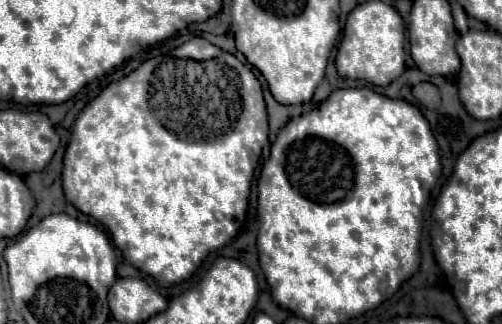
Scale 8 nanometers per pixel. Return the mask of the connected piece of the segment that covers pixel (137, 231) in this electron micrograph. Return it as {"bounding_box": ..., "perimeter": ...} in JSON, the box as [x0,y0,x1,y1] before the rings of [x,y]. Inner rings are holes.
{"bounding_box":[63,46,268,286],"perimeter":[[[209,46],[207,54],[199,54],[199,56],[195,54],[195,58],[157,56],[157,58],[143,62],[129,76],[125,76],[117,82],[111,82],[77,116],[73,130],[71,130],[71,140],[65,150],[65,158],[63,158],[63,192],[65,192],[65,198],[79,212],[95,218],[111,232],[115,246],[123,252],[123,256],[129,264],[133,264],[141,272],[155,278],[161,286],[173,286],[173,284],[179,284],[179,282],[185,282],[187,278],[191,278],[191,274],[201,266],[201,262],[207,258],[209,252],[223,248],[239,232],[241,224],[245,222],[253,170],[259,162],[263,146],[268,142],[268,117],[265,100],[261,94],[261,84],[249,66],[239,62],[233,54],[223,54],[223,50],[213,48],[213,46]],[[153,84],[163,84],[163,90],[159,90]],[[155,118],[163,118],[163,126],[159,126],[159,122],[155,122]]]}

